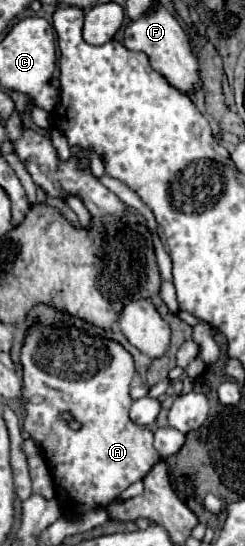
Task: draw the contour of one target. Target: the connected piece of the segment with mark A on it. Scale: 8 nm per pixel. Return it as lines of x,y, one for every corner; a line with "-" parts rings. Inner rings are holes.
33,323
25,331
19,361
23,367
21,401
27,411
23,429
45,453
55,485
55,497
65,517
79,519
93,509
111,505
131,483
141,481
151,471
151,467
161,461
161,455
153,447
153,431
129,419
129,407
133,403
129,391
135,377
135,363
131,353
121,343
109,337
89,335
87,331
77,327
67,329
63,325
51,327
-
61,411
69,411
75,421
81,423
81,429
73,431
65,421
61,421

